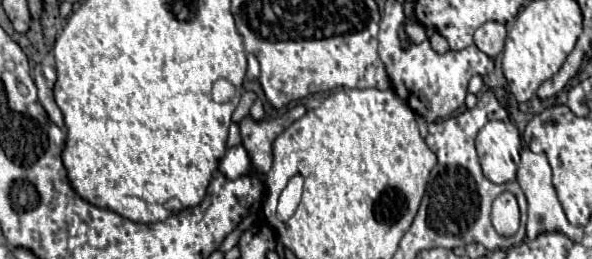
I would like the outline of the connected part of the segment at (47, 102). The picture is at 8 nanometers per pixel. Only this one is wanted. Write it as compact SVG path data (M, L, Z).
M37 63L35 69L33 69L33 77L35 77L35 85L37 85L37 91L39 91L39 101L43 105L43 109L47 111L49 119L59 125L63 131L65 131L65 125L63 125L63 115L53 99L53 85L55 85L55 69L49 67L49 65L43 65L43 63Z

